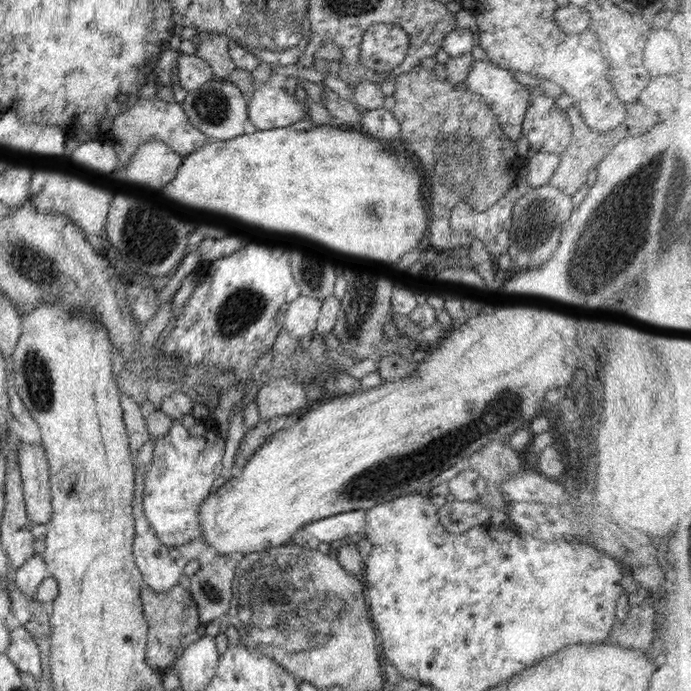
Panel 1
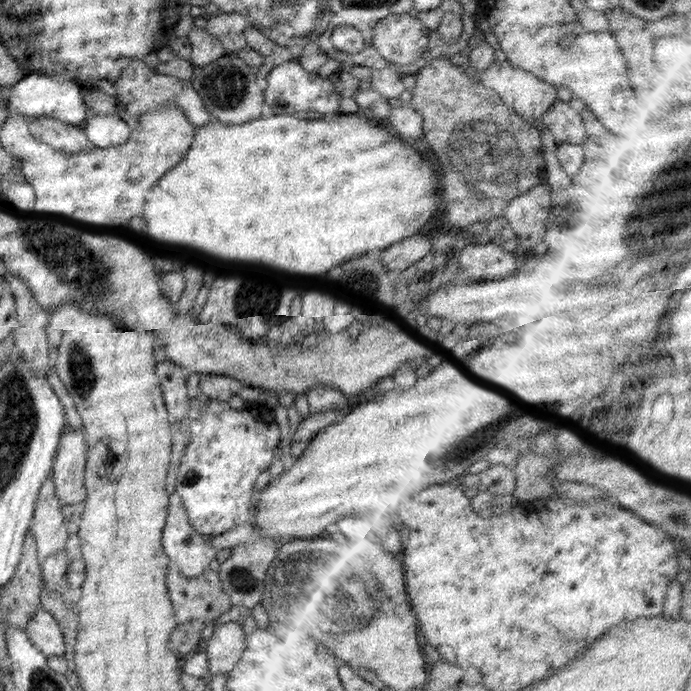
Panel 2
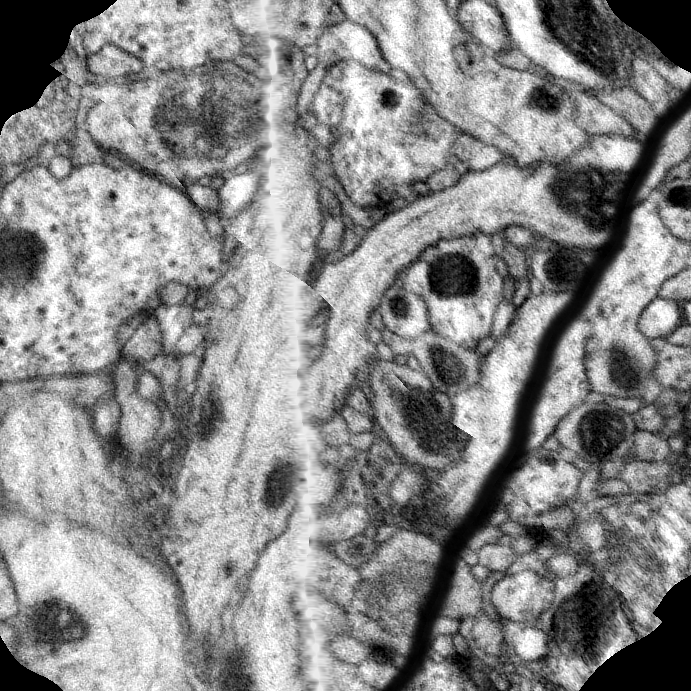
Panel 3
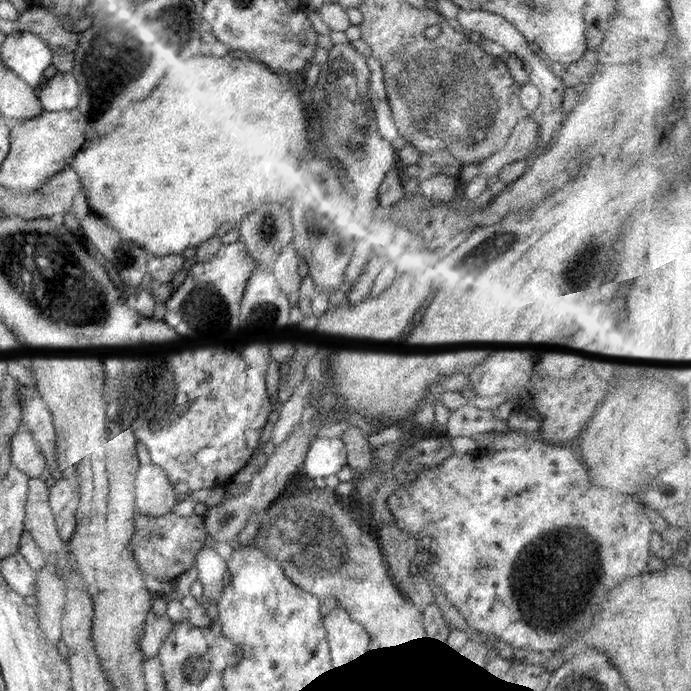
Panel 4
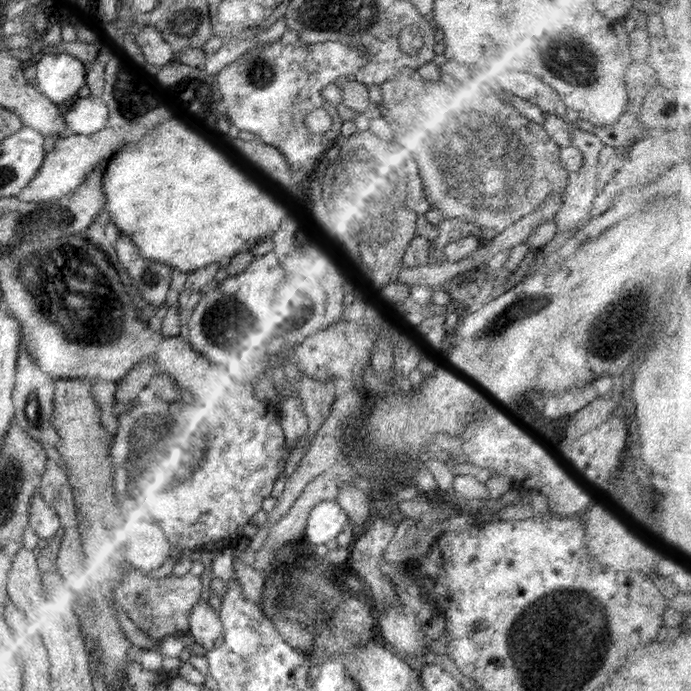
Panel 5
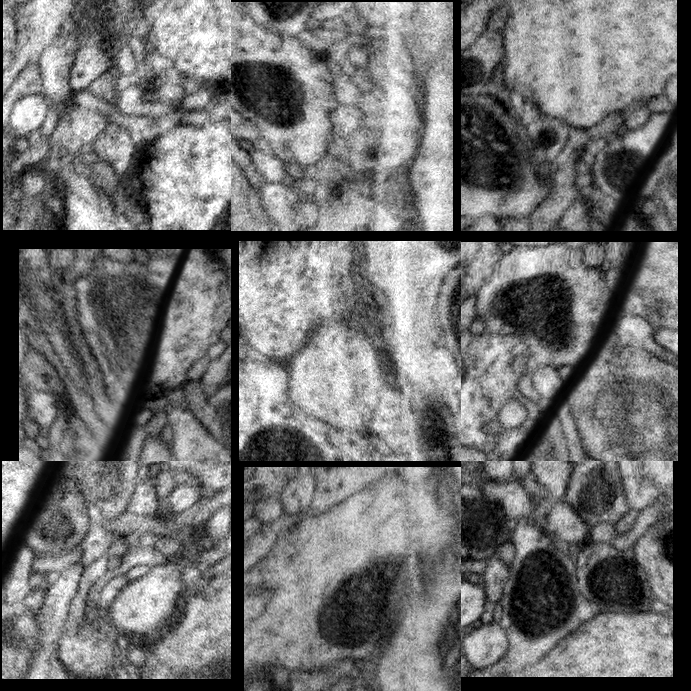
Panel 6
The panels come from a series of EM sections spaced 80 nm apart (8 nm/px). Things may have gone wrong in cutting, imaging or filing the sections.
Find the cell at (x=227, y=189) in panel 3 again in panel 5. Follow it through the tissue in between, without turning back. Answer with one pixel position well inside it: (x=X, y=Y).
(x=325, y=523)

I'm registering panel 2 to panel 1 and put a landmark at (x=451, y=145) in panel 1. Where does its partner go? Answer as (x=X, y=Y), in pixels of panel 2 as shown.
(x=472, y=135)

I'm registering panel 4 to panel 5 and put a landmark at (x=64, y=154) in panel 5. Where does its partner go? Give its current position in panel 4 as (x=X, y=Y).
(x=34, y=134)

